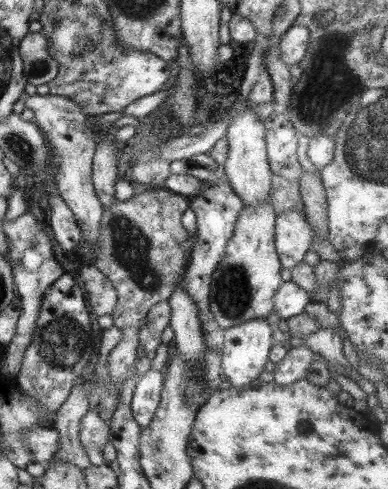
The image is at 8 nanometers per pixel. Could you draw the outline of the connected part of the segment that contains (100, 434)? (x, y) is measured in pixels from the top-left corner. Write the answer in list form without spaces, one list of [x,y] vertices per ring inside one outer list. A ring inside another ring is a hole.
[[[89,411],[82,417],[79,439],[92,465],[102,466],[105,464],[102,450],[110,437],[109,425],[98,417],[98,413]]]

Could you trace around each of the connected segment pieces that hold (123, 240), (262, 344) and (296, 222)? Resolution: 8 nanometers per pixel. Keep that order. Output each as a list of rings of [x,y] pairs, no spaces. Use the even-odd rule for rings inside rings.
[[[156,187],[138,189],[128,201],[113,202],[112,206],[103,208],[101,235],[96,246],[99,253],[92,265],[106,275],[116,290],[117,302],[112,311],[114,327],[140,330],[152,307],[158,302],[168,301],[174,288],[183,280],[189,265],[191,246],[197,239],[197,233],[189,236],[182,224],[183,212],[188,207],[189,201],[184,196]]]
[[[256,318],[241,322],[239,325],[224,329],[224,346],[221,352],[221,368],[226,379],[231,382],[232,387],[246,388],[264,371],[264,365],[269,360],[270,350],[276,342],[272,336],[272,326],[264,318]]]
[[[286,210],[277,215],[275,222],[275,247],[282,269],[292,269],[296,264],[303,262],[304,255],[311,248],[311,240],[314,236],[311,225],[305,214],[297,210]]]

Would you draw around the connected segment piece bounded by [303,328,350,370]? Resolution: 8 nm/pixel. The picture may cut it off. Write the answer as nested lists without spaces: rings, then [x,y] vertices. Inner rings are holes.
[[[320,328],[313,335],[304,338],[304,345],[314,351],[316,356],[322,355],[326,360],[329,360],[331,369],[346,368],[350,366],[348,359],[344,357],[343,341],[335,328],[327,329]]]

